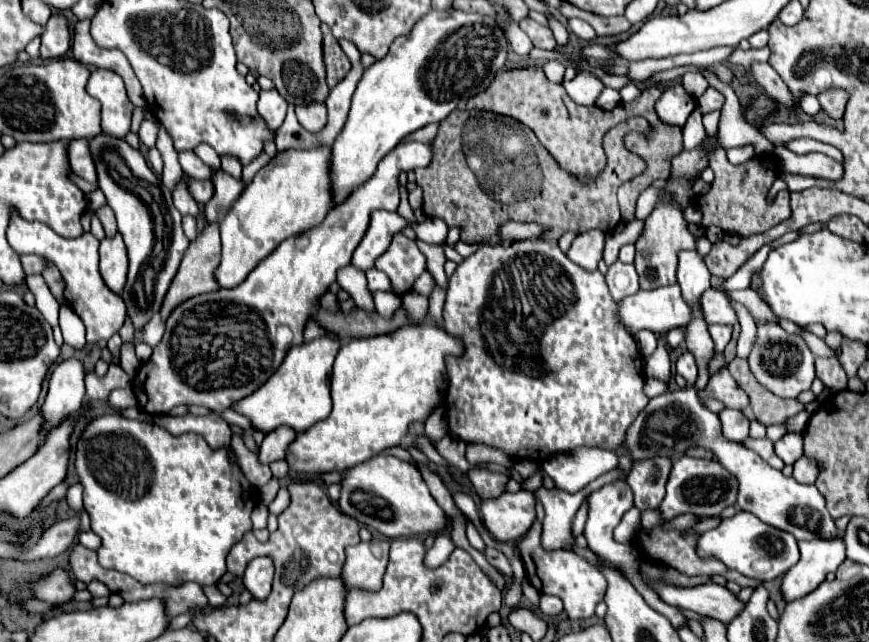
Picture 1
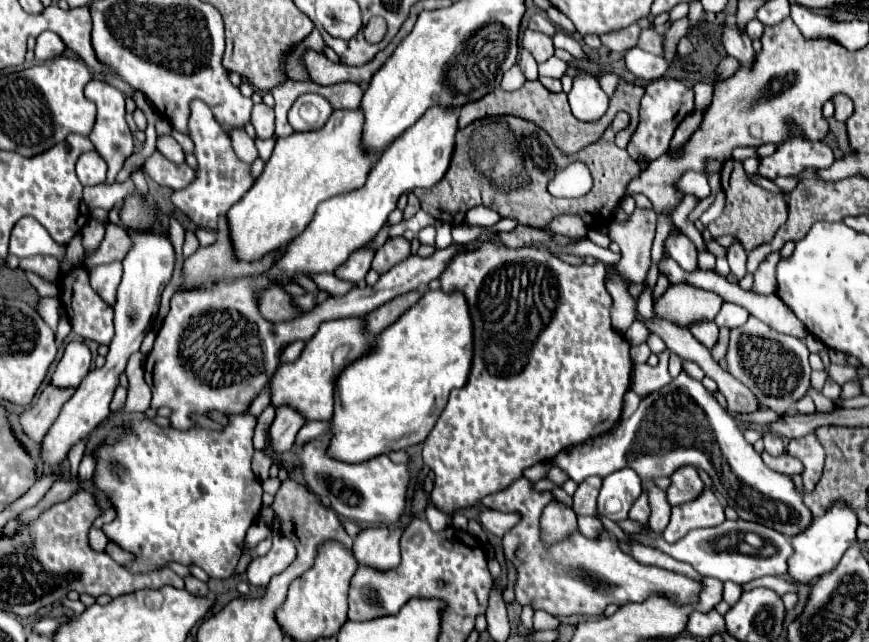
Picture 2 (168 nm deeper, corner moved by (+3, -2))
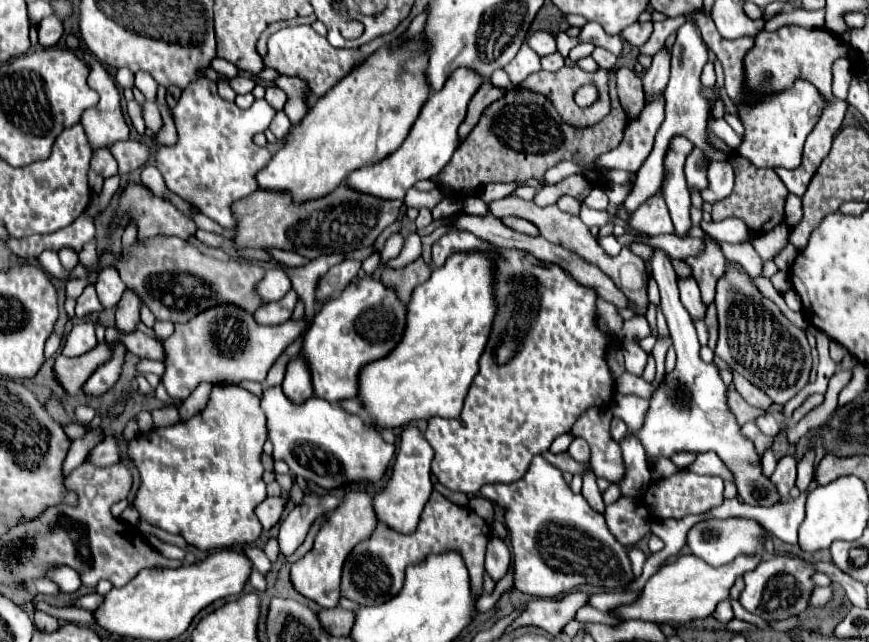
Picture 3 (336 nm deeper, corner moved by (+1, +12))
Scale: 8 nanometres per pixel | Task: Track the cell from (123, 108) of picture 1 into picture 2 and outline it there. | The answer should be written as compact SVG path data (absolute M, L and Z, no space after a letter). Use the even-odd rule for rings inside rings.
M93 78L85 86L85 96L97 106L97 122L89 134L89 140L93 142L95 150L103 156L107 164L123 164L125 158L133 154L133 134L125 120L125 96L115 86L107 84L101 78Z

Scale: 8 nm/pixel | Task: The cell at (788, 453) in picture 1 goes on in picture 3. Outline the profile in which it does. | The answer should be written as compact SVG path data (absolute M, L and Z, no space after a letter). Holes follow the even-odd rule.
M763 414L759 420L755 420L755 424L767 436L775 436L779 432L779 422L775 418L771 418L771 414Z

